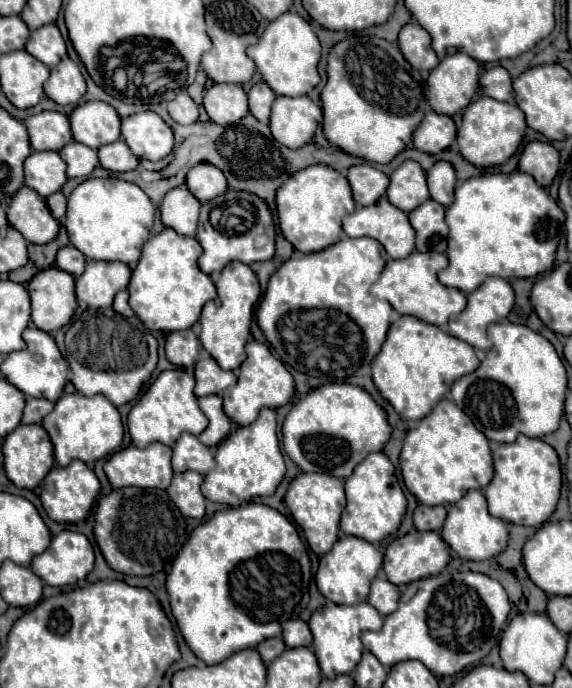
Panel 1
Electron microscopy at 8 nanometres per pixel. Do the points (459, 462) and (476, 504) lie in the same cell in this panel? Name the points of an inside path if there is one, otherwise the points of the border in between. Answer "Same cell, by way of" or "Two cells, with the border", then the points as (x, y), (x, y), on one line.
Two cells, with the border (446, 507), (451, 504), (457, 503), (462, 497), (464, 497), (466, 493), (472, 492), (473, 490), (483, 490)

